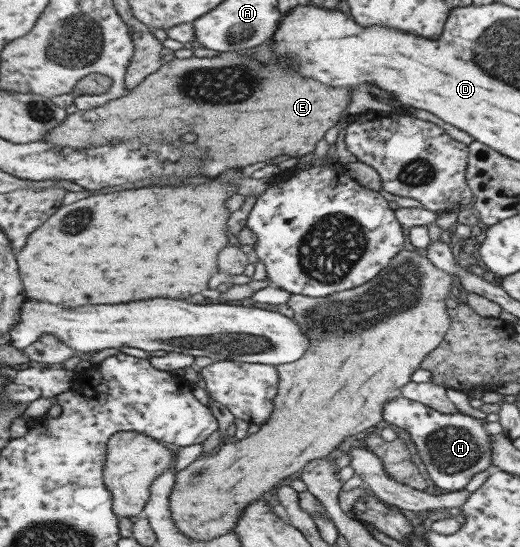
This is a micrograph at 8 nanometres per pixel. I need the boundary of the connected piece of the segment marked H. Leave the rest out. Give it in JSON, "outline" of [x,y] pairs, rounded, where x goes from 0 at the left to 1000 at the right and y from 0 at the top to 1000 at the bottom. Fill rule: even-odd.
{"outline":[[[771,724],[746,731],[733,746],[737,775],[762,779],[787,793],[831,883],[852,899],[888,896],[913,865],[944,850],[944,804],[929,784],[933,770],[885,753],[842,755],[813,737]]]}

